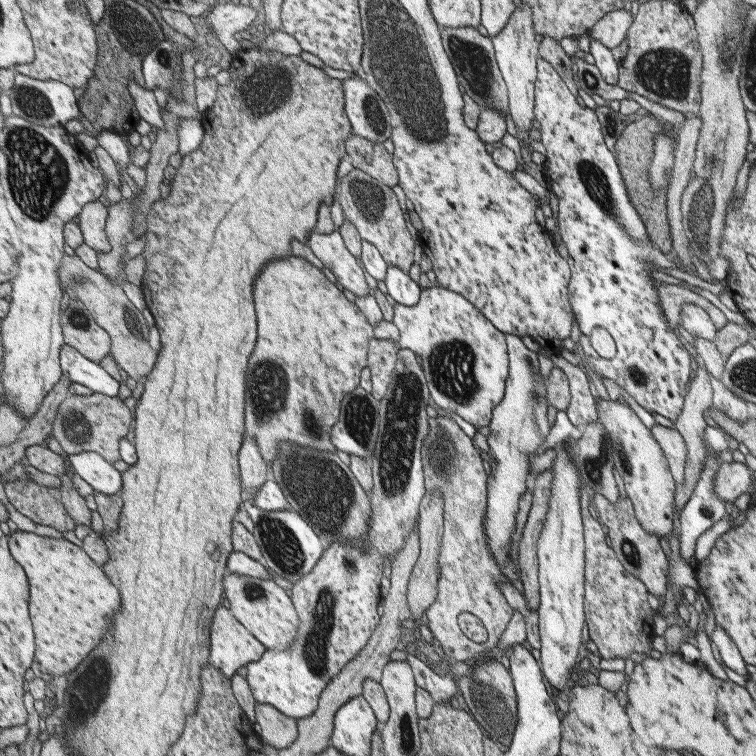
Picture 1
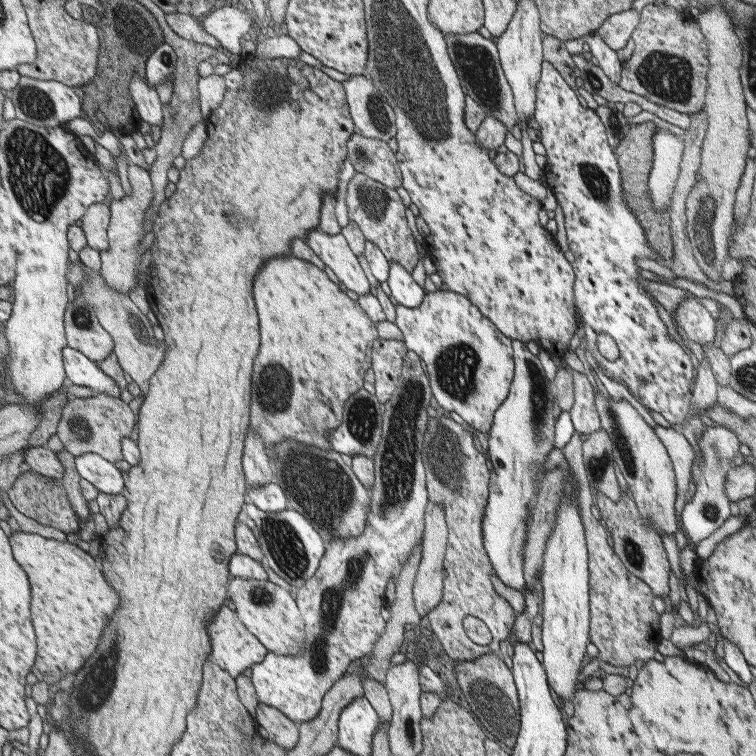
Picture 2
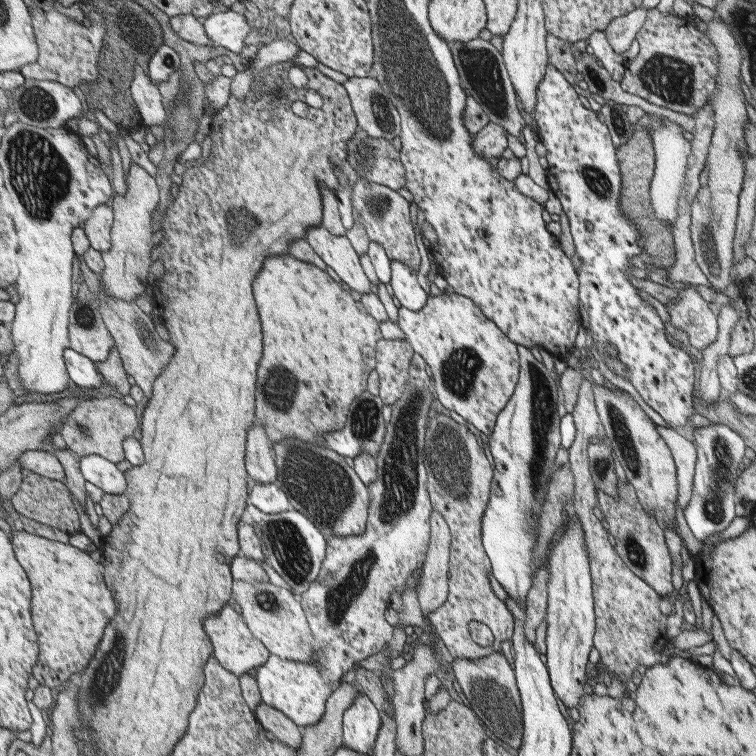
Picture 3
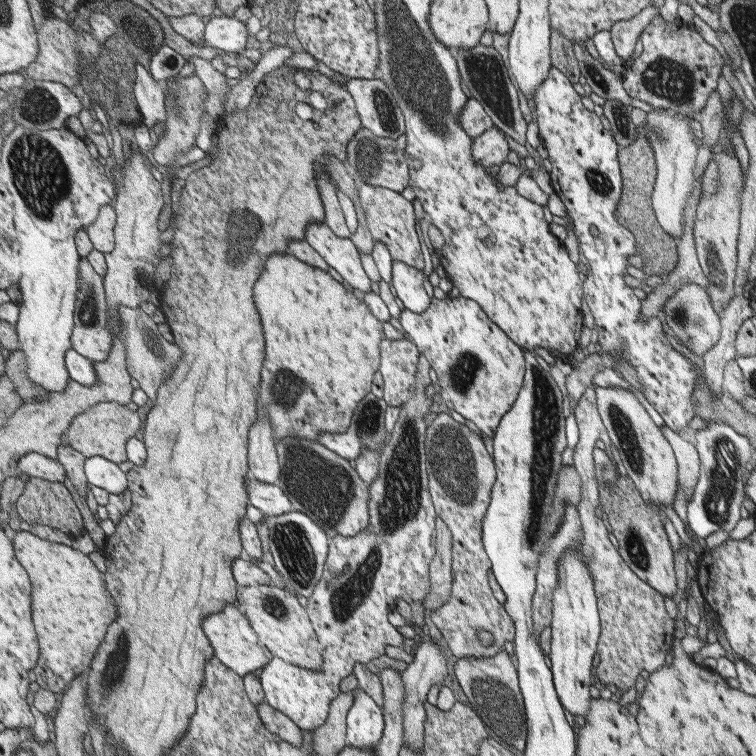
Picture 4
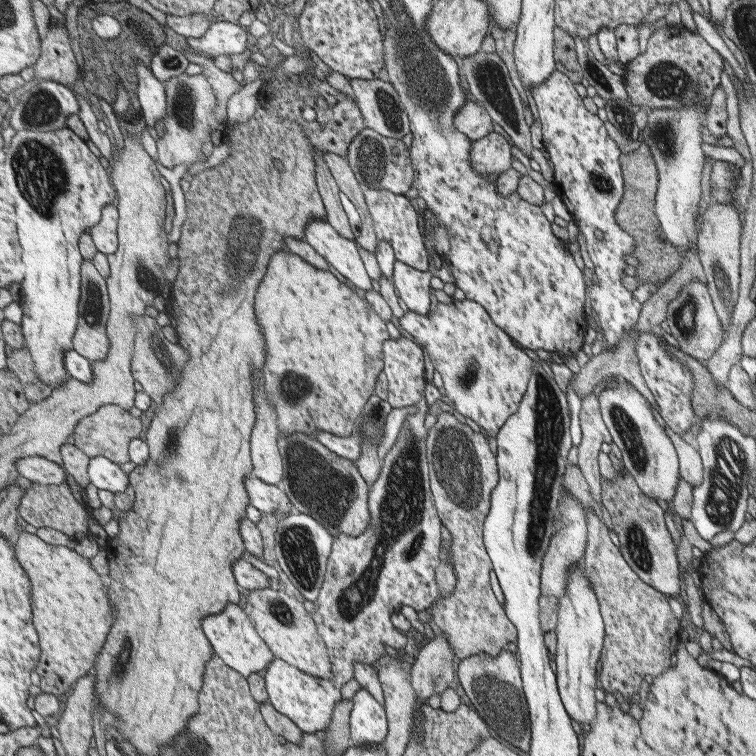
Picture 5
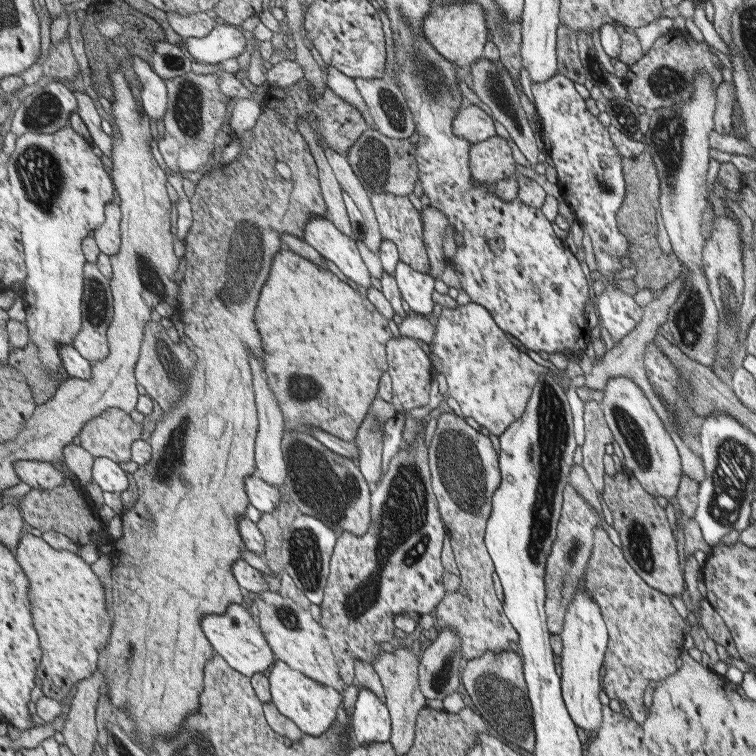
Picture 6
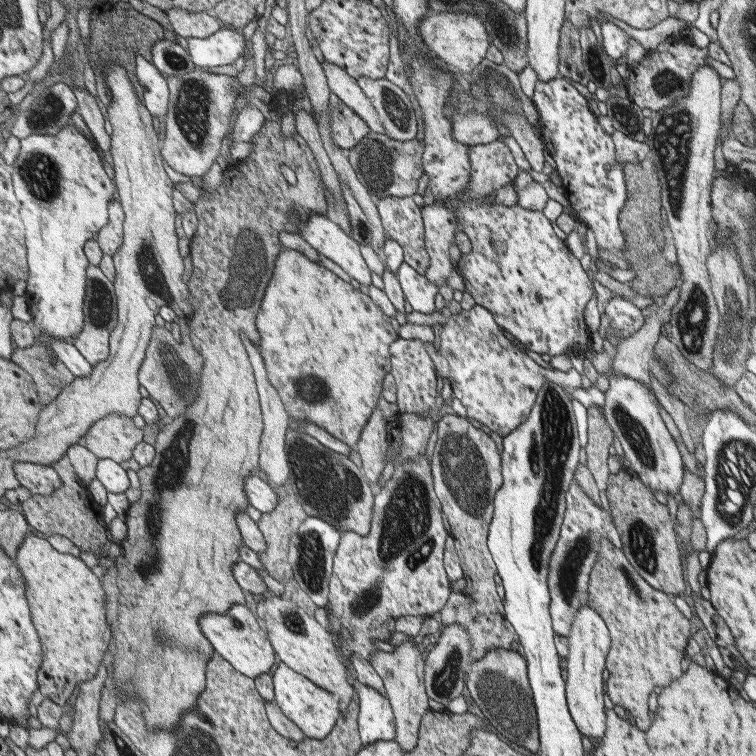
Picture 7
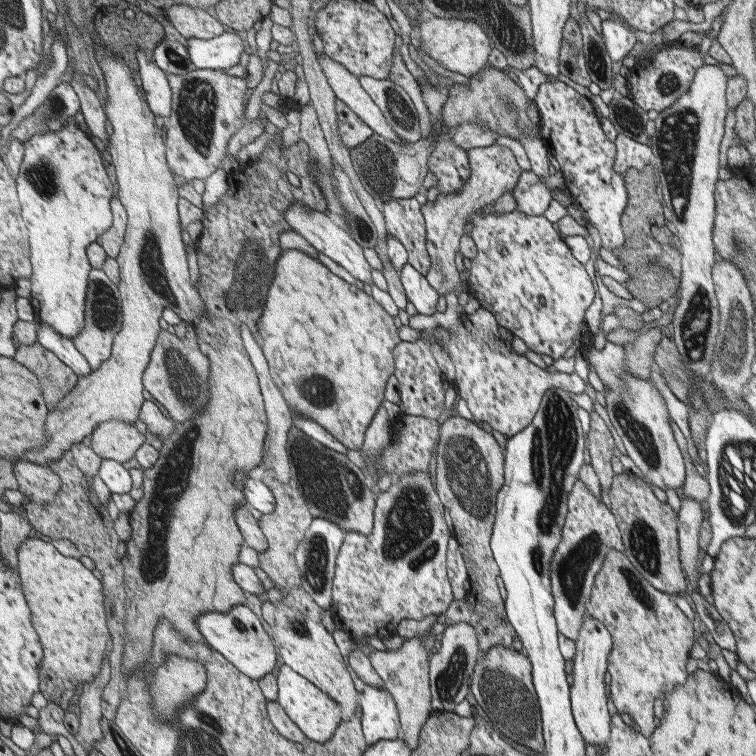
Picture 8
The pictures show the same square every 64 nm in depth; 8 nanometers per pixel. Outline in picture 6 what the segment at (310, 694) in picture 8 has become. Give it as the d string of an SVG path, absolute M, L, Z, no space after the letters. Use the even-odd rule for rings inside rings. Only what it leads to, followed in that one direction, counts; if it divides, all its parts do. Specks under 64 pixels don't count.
M279 659L274 662L269 680L275 706L287 715L287 718L294 720L304 733L321 736L336 723L339 708L343 704L343 693L335 687L319 683L309 675L303 674L303 671L295 670Z

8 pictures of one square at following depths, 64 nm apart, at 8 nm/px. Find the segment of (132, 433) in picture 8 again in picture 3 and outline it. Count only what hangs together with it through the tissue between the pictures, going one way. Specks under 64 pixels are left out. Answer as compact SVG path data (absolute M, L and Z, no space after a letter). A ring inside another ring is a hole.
M115 396L85 399L79 402L76 408L75 411L71 411L71 415L67 417L65 425L60 430L66 446L82 457L99 455L113 463L126 460L125 441L139 428L139 416L135 408L127 406L123 400Z

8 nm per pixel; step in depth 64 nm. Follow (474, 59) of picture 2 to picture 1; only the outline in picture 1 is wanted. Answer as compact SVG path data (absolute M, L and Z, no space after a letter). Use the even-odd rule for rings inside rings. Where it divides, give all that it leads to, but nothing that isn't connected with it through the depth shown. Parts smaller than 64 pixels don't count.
M438 27L441 32L444 53L455 71L458 86L479 106L497 109L501 117L509 113L507 108L507 88L498 70L495 52L489 36L482 36L475 27Z

